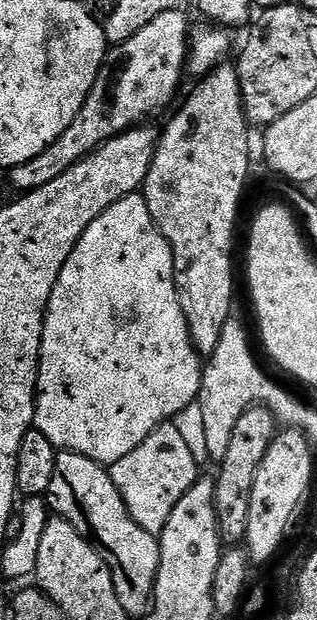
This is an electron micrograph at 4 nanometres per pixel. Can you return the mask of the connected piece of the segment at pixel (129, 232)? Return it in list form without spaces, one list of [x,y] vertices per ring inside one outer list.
[[[144,193],[128,194],[123,196],[123,200],[119,200],[115,204],[111,204],[111,208],[107,208],[107,212],[103,212],[91,224],[91,228],[87,228],[87,232],[83,232],[83,236],[79,240],[79,244],[75,244],[75,248],[71,252],[71,256],[67,256],[67,264],[63,264],[63,268],[59,272],[59,280],[55,280],[55,288],[51,292],[51,300],[47,304],[47,312],[45,313],[45,323],[43,324],[43,336],[41,337],[41,359],[39,360],[39,368],[37,369],[37,401],[35,402],[35,412],[33,413],[33,425],[36,430],[43,432],[43,436],[47,436],[47,440],[51,440],[51,444],[57,447],[58,451],[70,450],[79,456],[87,456],[91,460],[95,460],[100,466],[110,468],[117,460],[121,460],[123,456],[127,456],[129,452],[138,448],[139,444],[146,440],[160,425],[164,422],[172,422],[177,418],[176,414],[181,414],[189,405],[196,403],[201,396],[201,376],[203,373],[203,358],[198,354],[195,344],[191,340],[191,332],[187,328],[187,320],[183,316],[183,308],[179,304],[179,296],[177,295],[177,285],[175,284],[175,268],[173,267],[173,249],[169,247],[169,241],[159,232],[159,228],[155,224],[155,220],[151,216],[151,212],[145,203]]]

